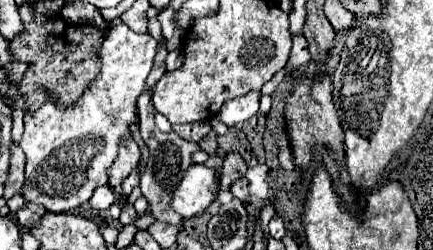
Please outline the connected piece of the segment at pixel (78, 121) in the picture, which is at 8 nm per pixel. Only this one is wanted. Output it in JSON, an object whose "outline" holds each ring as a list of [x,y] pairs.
{"outline":[[[124,23],[111,27],[105,33],[105,39],[101,47],[97,49],[97,59],[101,63],[101,71],[95,77],[93,83],[85,89],[85,93],[73,101],[69,107],[55,105],[53,97],[47,97],[45,103],[25,113],[25,133],[19,141],[21,149],[27,155],[27,167],[25,167],[25,185],[23,185],[23,197],[31,203],[41,205],[47,211],[53,213],[65,213],[71,209],[77,209],[81,203],[89,201],[93,191],[107,183],[107,167],[117,157],[117,147],[121,137],[131,137],[129,125],[137,123],[137,97],[143,91],[145,79],[153,67],[157,43],[149,35],[133,33]]]}

